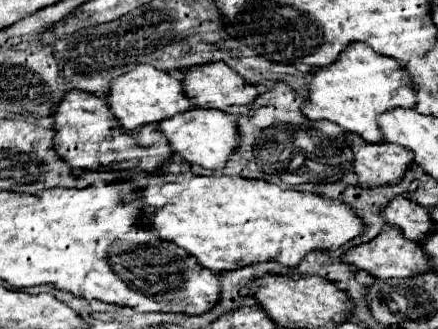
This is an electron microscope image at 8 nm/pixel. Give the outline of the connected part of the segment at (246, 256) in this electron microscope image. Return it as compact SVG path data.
M187 173L175 179L179 183L155 185L143 191L143 197L151 199L151 211L145 215L147 225L165 241L177 243L195 255L203 267L215 273L273 259L293 269L307 253L335 251L365 233L365 223L355 209L339 199L227 175L197 177Z

